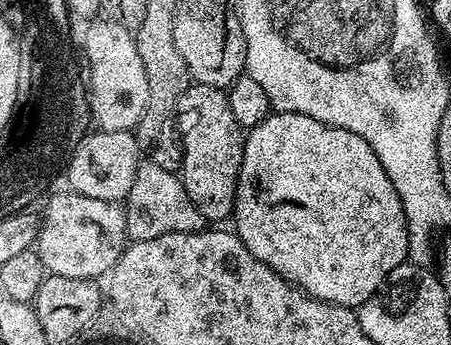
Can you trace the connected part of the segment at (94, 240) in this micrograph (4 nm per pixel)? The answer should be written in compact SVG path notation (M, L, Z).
M77 193L71 199L67 196L53 197L45 212L45 220L37 230L37 253L43 262L43 269L47 274L57 276L98 279L99 274L106 275L114 268L128 244L126 209L117 202L93 200Z

